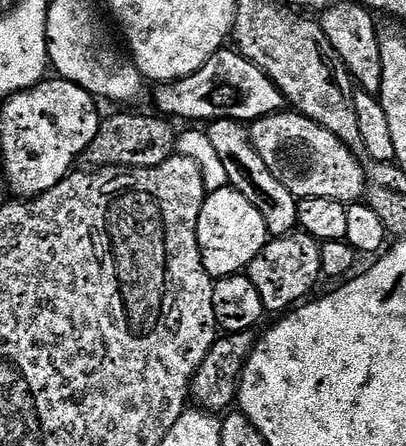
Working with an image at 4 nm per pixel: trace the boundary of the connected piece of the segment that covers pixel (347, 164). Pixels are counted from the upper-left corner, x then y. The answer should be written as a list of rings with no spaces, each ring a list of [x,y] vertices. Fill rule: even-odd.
[[[299,111],[259,117],[250,125],[250,140],[266,167],[298,199],[338,199],[351,202],[356,193],[356,157],[333,131]]]

